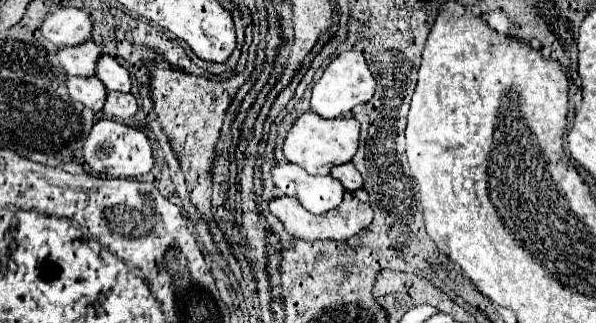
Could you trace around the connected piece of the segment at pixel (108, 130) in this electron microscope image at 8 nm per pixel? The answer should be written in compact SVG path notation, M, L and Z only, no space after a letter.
M99 119L91 127L91 133L87 135L87 141L83 145L83 155L85 155L85 163L95 173L101 173L107 177L135 179L149 173L153 167L153 155L151 155L151 145L147 135L141 129L127 127L125 123L119 123L113 119Z

